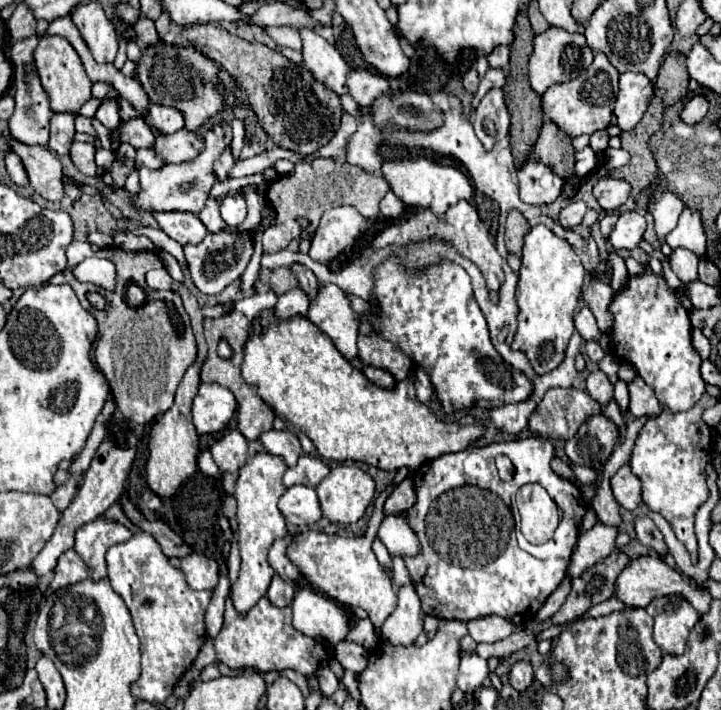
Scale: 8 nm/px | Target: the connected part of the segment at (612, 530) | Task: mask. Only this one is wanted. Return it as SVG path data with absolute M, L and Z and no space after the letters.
M598 522L592 530L580 534L568 568L570 578L578 578L586 568L604 560L614 550L616 536L618 536L616 526L606 526L602 522Z

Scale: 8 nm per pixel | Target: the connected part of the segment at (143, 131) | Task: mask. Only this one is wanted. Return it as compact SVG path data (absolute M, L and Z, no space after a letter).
M132 118L128 122L120 122L112 132L110 138L114 138L114 134L118 136L118 140L124 144L130 144L134 148L150 148L154 142L154 134L152 130L146 126L146 122L142 118Z

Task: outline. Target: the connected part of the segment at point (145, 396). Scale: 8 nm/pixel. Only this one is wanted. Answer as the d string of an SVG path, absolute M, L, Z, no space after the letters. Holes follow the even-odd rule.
M74 240L68 246L66 256L68 256L68 268L64 270L66 282L74 288L80 304L84 308L88 308L88 311L98 318L98 328L102 332L102 338L94 350L94 356L96 356L96 362L110 384L110 390L116 398L116 406L132 424L144 426L150 420L164 414L172 406L176 386L180 384L186 368L196 358L196 342L194 342L194 334L188 326L188 320L184 320L184 328L178 330L170 318L170 302L172 300L168 300L168 294L154 292L144 282L144 274L152 268L162 268L162 260L156 252L124 252L116 246L94 252L88 242L78 242L78 240ZM86 256L108 258L116 264L118 284L116 284L114 292L107 295L105 291L91 283L74 280L74 276L70 274L70 268L74 264L78 264L80 260L84 260ZM128 284L138 284L146 292L146 302L142 306L132 308L126 302L124 294L126 294ZM89 291L102 293L108 300L108 310L100 311L94 308L92 302L86 298Z

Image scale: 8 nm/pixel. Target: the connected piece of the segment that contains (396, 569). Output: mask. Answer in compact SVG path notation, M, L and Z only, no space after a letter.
M392 556L392 572L394 572L394 576L392 576L392 586L394 586L395 592L399 590L400 586L412 582L412 580L410 580L410 574L408 574L408 570L406 570L406 566L404 566L404 560L402 560L400 556Z

